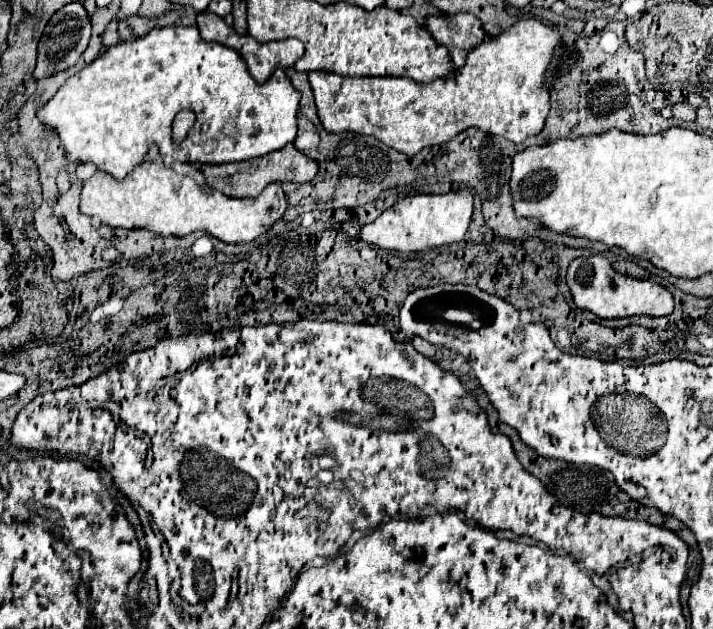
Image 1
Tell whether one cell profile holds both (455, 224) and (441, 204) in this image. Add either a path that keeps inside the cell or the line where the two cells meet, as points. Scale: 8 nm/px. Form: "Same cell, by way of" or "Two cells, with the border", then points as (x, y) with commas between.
Same cell, by way of (444, 216)

